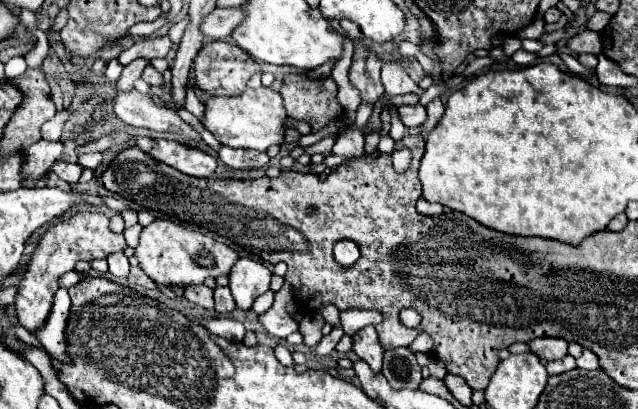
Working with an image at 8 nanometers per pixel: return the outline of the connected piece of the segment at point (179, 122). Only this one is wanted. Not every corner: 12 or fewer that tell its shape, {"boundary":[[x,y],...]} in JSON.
{"boundary":[[114,92],[114,114],[132,126],[198,140],[174,110],[150,94]]}

